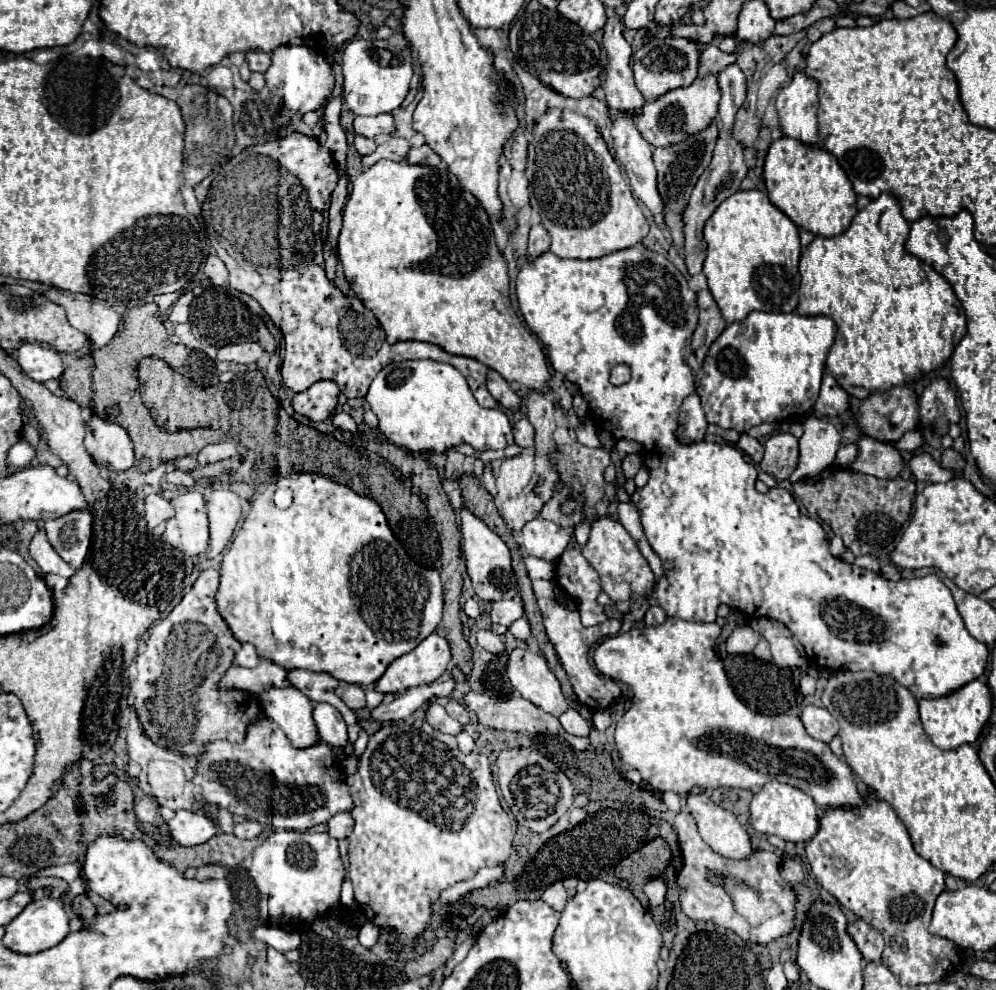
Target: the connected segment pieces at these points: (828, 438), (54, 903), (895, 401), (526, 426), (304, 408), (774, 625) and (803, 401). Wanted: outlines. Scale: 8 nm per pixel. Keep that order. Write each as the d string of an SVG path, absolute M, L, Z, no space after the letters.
M810 416L804 422L804 434L800 438L800 458L796 472L792 472L790 476L790 482L816 476L824 468L832 466L838 446L840 446L838 430L828 420Z
M40 898L32 900L10 924L4 926L4 946L18 952L18 954L36 954L60 944L68 936L68 914L64 904L54 898Z
M912 384L896 386L896 388L890 388L888 392L882 392L882 394L870 394L866 400L850 398L850 408L856 412L856 420L858 420L860 428L864 430L864 434L868 434L880 442L896 442L898 438L902 438L904 432L920 426L918 402L916 402L916 394L914 394Z
M526 418L518 420L518 422L514 424L512 432L514 432L514 442L516 442L520 448L532 448L532 446L534 446L534 428L532 428L532 424L530 424Z
M320 380L314 386L310 386L306 392L296 394L292 406L298 414L314 422L328 420L338 406L338 394L340 390L332 380Z
M754 618L750 626L770 642L770 650L772 650L772 658L776 666L798 668L806 662L794 636L782 622L776 622L770 618Z
M750 312L744 320L730 324L718 336L718 340L710 346L710 350L708 350L704 362L702 362L702 368L696 374L696 394L702 400L702 408L704 408L704 414L706 414L708 422L718 424L722 428L734 428L738 432L746 432L752 426L758 426L758 424L764 424L764 422L784 420L784 418L790 418L790 416L800 418L800 414L810 414L812 408L814 408L814 402L818 398L818 392L820 392L824 362L826 362L826 356L828 356L828 352L830 352L830 348L834 344L834 336L836 336L836 324L834 324L832 318L828 318L828 316L800 316L796 312L790 312L790 314L784 314L784 312Z

